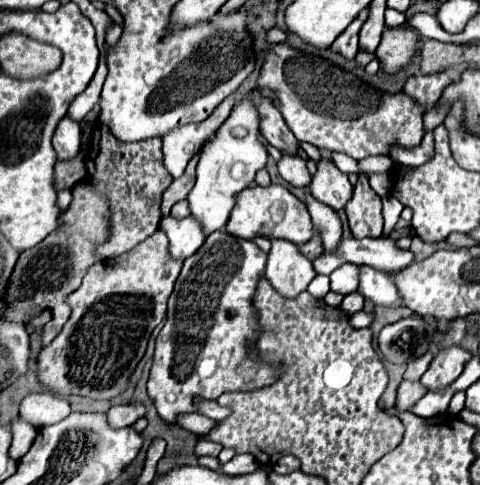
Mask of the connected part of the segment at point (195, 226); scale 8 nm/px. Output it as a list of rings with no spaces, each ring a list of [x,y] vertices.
[[[163,217],[161,229],[169,237],[169,255],[173,255],[173,259],[191,257],[205,241],[203,229],[193,217],[185,217],[185,219]]]

